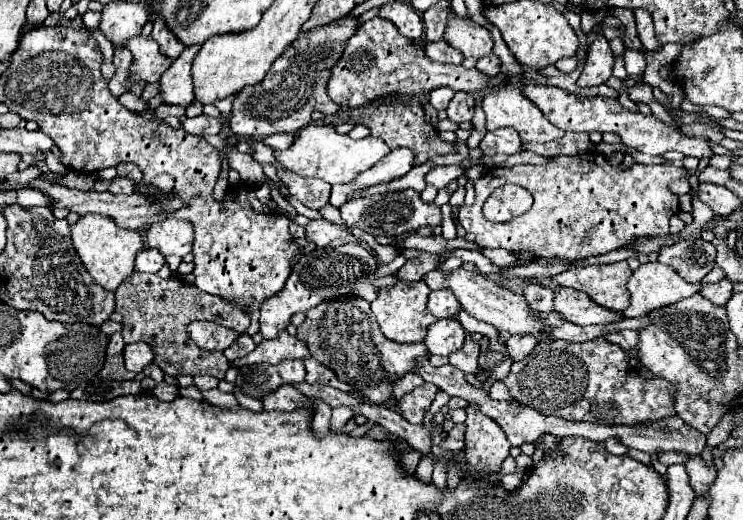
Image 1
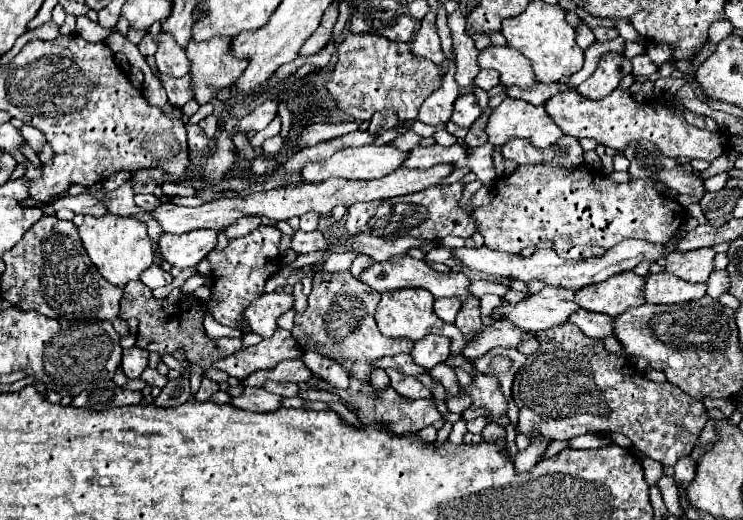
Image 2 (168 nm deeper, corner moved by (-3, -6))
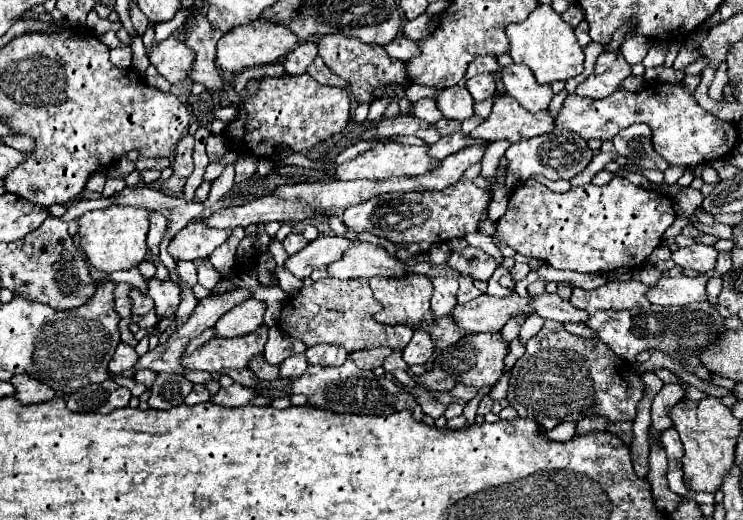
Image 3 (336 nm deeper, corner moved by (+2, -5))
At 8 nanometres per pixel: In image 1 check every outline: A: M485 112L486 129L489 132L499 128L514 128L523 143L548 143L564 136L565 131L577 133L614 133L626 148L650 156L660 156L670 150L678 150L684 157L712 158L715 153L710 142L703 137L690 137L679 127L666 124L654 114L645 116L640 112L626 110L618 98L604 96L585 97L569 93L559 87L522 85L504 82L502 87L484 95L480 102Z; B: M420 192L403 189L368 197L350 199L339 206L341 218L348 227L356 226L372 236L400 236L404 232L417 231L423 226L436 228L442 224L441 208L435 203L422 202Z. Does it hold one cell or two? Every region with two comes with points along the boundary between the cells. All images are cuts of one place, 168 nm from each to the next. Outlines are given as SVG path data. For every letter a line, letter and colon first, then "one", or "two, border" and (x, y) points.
A: two, border (521, 86), (521, 92), (557, 127), (565, 130)
B: one

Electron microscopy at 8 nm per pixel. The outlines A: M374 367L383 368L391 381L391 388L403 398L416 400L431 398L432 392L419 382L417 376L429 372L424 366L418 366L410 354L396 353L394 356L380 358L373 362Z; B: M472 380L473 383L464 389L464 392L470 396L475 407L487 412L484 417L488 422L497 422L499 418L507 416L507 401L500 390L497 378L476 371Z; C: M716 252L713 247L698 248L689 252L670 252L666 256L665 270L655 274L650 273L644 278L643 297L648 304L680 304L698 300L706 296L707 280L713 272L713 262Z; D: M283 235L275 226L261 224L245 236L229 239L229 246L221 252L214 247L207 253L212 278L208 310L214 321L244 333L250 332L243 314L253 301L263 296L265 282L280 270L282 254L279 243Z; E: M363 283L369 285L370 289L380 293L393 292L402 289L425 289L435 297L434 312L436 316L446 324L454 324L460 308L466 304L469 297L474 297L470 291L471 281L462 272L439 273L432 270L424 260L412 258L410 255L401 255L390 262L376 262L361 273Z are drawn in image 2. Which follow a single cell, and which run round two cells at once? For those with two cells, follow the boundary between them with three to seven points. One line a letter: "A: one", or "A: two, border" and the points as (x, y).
A: two, border (385, 369), (392, 367), (403, 374), (412, 374), (416, 378)
B: one
C: two, border (664, 271), (666, 270), (687, 281), (706, 283)
D: one
E: two, border (436, 299), (443, 296), (452, 297), (461, 307)

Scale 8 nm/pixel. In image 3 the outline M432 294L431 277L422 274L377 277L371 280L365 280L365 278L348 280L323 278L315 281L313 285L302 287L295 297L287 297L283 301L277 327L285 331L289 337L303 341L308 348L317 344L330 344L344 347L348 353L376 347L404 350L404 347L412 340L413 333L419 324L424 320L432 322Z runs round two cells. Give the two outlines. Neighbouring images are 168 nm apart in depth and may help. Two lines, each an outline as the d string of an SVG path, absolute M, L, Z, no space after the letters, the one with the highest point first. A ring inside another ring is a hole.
M407 274L401 277L377 277L369 280L369 285L372 288L373 298L381 306L381 310L373 314L376 322L392 326L404 324L416 328L424 320L432 322L431 298L433 284L430 276Z
M323 278L313 285L302 287L295 297L287 297L283 301L277 327L289 337L303 341L308 348L317 344L330 344L344 347L348 353L376 347L404 350L412 340L416 327L376 322L373 314L378 310L381 310L381 306L373 298L369 280Z

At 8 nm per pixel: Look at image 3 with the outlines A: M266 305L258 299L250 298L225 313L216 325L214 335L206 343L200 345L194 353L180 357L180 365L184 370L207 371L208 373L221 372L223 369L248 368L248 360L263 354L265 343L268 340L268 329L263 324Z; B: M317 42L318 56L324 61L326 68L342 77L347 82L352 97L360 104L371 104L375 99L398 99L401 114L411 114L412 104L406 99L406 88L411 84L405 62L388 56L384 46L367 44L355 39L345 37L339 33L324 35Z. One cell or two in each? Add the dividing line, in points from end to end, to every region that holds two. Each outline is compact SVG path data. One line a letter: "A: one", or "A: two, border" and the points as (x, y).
A: two, border (262, 324), (254, 331), (240, 336), (231, 338), (216, 337)
B: one

